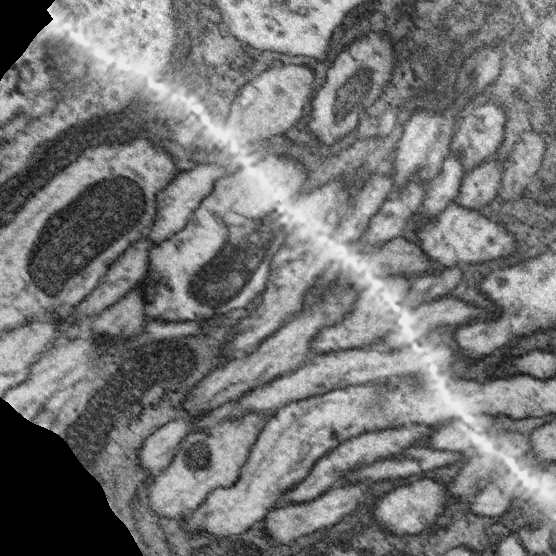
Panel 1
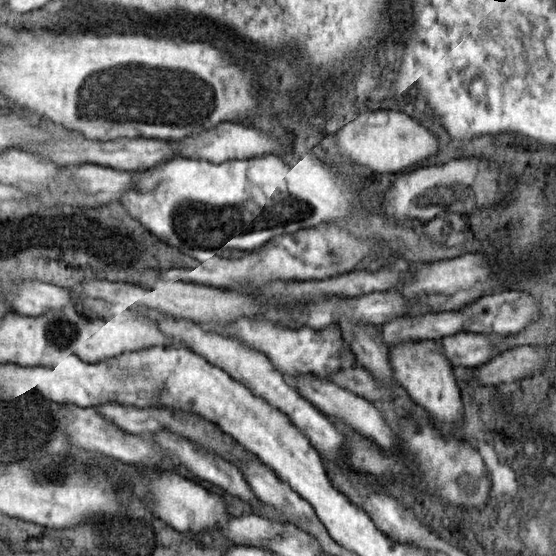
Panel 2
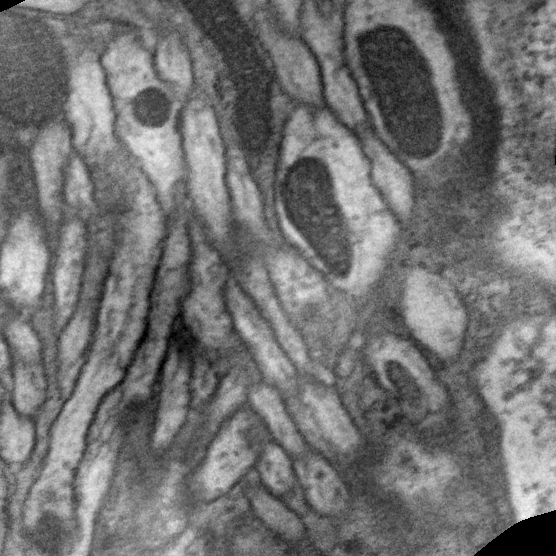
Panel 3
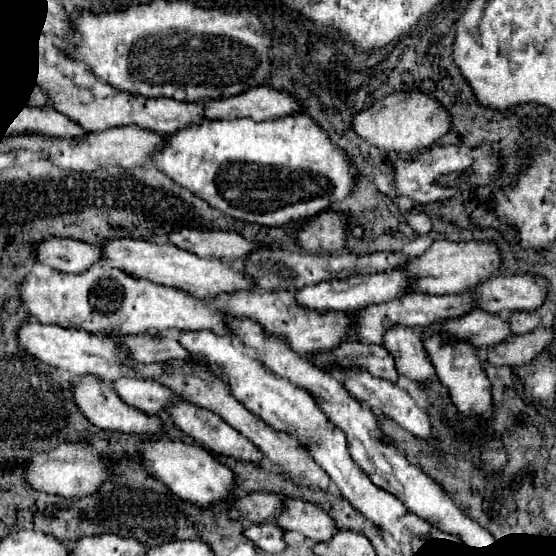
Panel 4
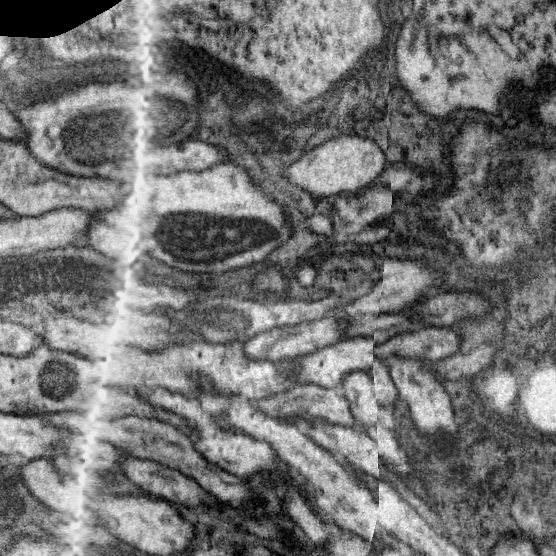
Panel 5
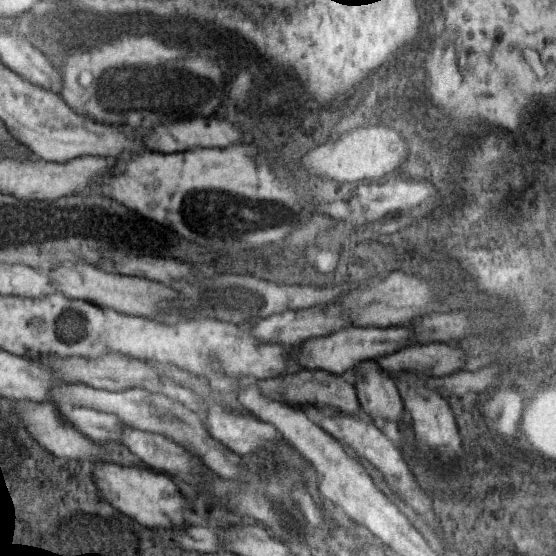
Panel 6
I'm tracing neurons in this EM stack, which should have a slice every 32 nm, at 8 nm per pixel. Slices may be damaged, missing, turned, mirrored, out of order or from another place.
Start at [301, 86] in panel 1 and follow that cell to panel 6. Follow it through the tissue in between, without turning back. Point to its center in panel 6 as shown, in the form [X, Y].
[367, 154]

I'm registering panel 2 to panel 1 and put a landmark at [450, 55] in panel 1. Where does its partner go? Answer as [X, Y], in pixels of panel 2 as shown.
[546, 237]

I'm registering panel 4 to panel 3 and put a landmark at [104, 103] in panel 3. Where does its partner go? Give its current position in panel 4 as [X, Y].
[83, 337]

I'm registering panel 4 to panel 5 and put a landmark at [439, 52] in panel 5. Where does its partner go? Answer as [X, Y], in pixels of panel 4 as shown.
[503, 40]

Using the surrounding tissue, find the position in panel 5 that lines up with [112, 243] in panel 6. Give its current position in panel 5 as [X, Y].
[94, 294]

